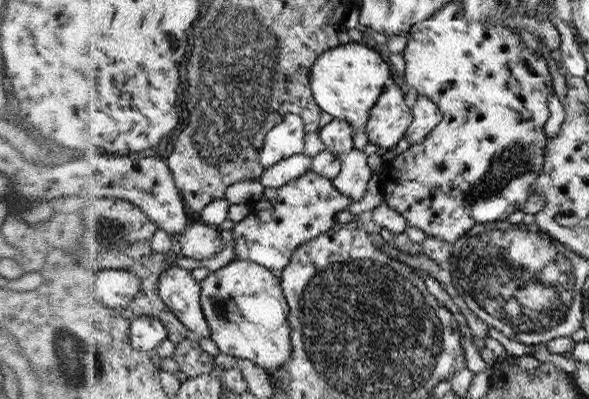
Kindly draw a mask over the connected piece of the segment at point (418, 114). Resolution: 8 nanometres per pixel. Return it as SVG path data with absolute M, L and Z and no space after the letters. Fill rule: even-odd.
M419 95L413 105L414 121L406 131L410 146L419 145L442 120L442 111L434 101Z

